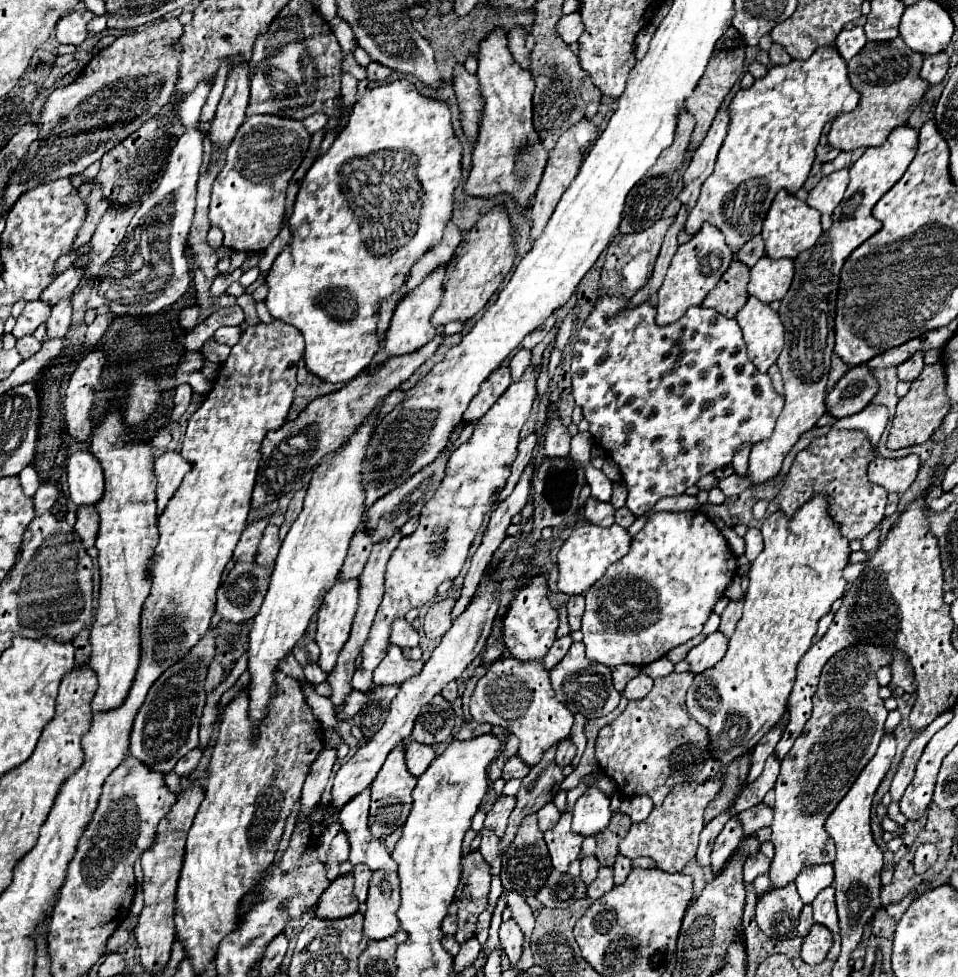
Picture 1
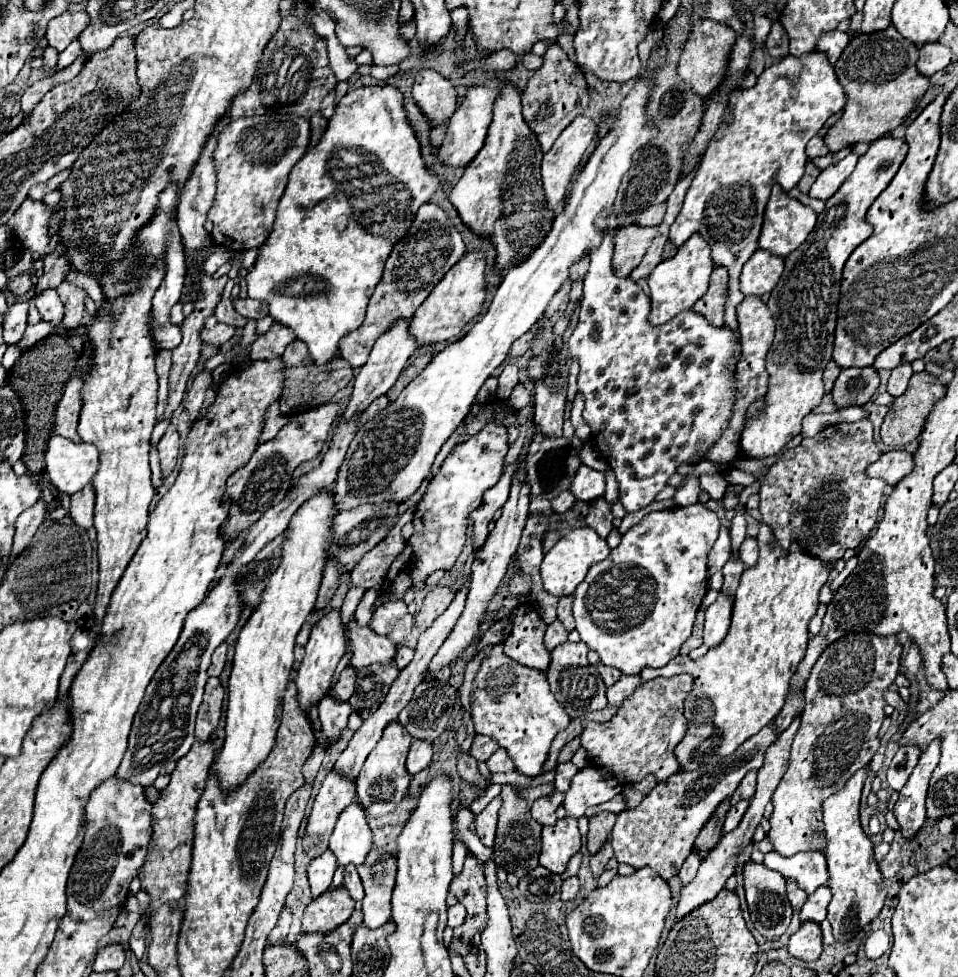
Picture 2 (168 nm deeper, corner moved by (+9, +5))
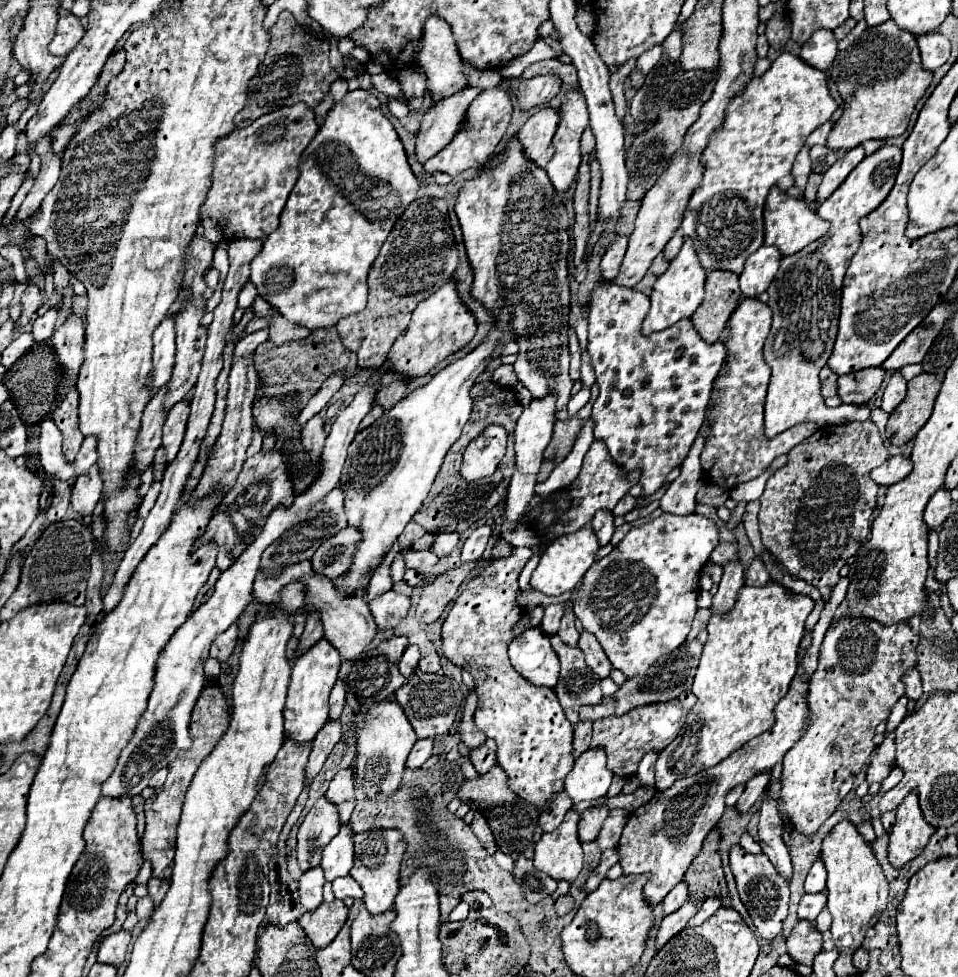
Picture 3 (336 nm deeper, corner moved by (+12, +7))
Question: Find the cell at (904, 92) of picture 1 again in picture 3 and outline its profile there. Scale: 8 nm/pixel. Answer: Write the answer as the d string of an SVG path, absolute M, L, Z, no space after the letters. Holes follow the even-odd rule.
M894 20L868 28L858 44L848 50L840 50L830 68L830 76L846 102L842 116L836 120L828 136L828 146L832 150L850 150L870 138L884 140L890 136L900 136L908 126L916 102L926 94L926 88L932 82L932 74L920 64L916 36L900 30ZM862 72L870 74L866 86L858 84L862 82Z

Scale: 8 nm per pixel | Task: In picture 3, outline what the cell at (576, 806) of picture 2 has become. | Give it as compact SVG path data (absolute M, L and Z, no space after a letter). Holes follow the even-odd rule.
M590 748L576 758L574 768L566 776L564 790L574 804L582 800L604 798L612 784L612 772L606 768L606 754L602 748Z

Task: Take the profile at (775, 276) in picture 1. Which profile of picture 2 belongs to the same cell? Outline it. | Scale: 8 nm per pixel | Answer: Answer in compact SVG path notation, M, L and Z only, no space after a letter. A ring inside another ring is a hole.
M757 250L741 272L741 292L763 296L773 290L783 274L783 258L769 254L769 250Z

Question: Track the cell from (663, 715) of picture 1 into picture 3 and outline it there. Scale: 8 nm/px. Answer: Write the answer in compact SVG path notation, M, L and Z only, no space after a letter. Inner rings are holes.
M682 692L678 698L668 700L668 702L656 702L656 704L646 704L632 708L630 712L622 716L612 716L612 718L602 718L594 722L592 728L592 742L590 748L600 746L606 750L608 758L608 768L612 774L622 776L622 778L632 778L638 770L638 762L642 760L644 754L656 752L660 754L680 732L684 726L688 710L694 706L696 696L692 692Z

